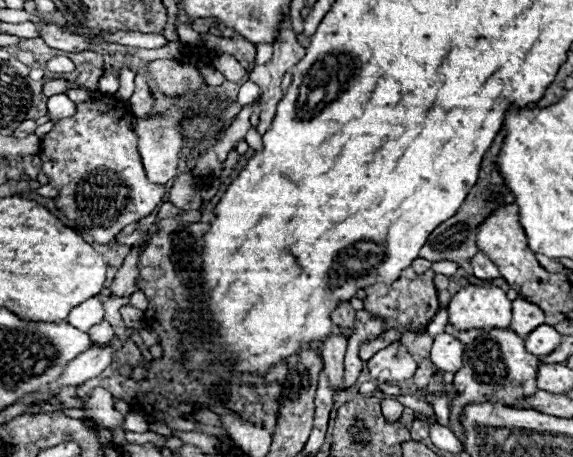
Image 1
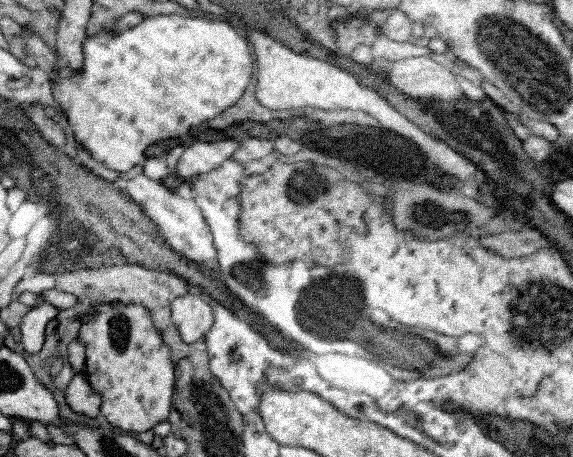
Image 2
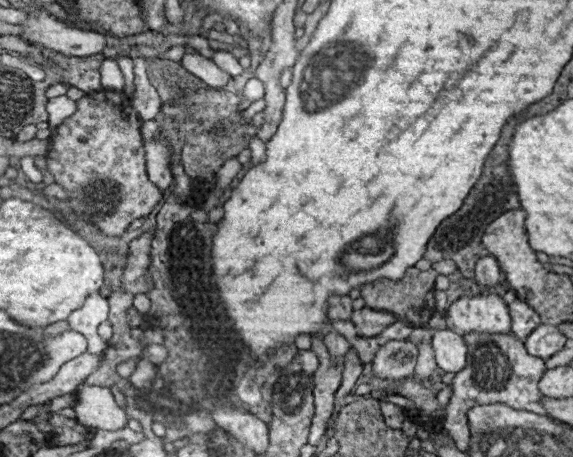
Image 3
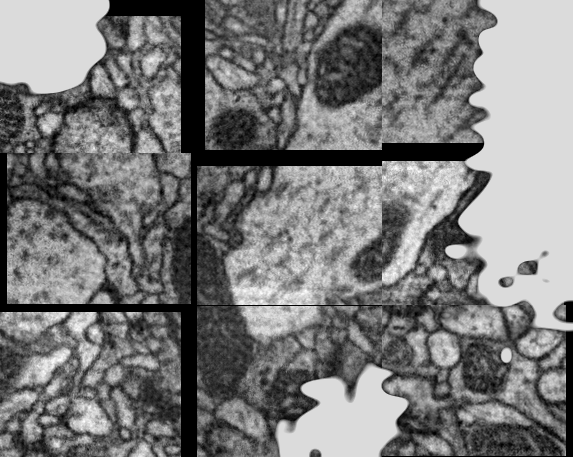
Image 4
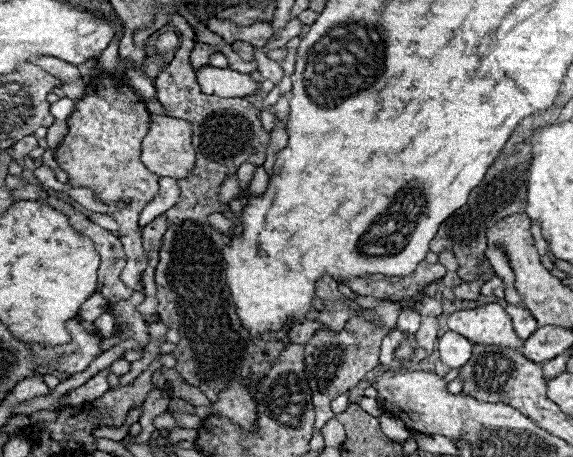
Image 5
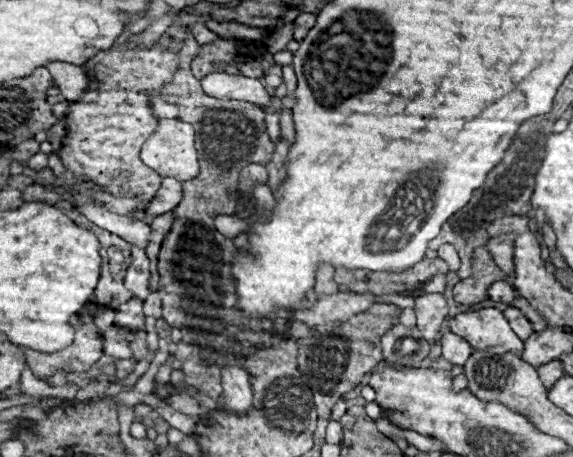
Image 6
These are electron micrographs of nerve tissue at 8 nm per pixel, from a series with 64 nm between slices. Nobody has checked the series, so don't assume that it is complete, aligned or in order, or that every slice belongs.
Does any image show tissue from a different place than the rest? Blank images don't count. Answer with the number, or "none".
2

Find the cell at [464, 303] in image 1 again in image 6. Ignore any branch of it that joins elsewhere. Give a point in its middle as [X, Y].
[487, 328]

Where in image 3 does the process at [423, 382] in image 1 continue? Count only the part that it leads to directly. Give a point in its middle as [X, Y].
[426, 367]

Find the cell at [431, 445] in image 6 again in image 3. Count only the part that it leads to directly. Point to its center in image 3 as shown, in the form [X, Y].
[453, 456]

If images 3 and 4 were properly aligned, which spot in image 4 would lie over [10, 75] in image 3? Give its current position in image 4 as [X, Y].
[0, 90]

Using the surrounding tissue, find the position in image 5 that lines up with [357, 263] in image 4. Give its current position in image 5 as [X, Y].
[352, 250]

